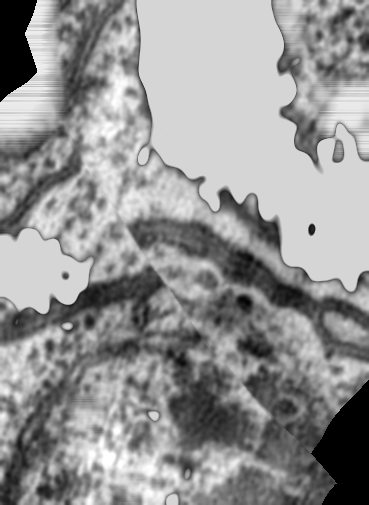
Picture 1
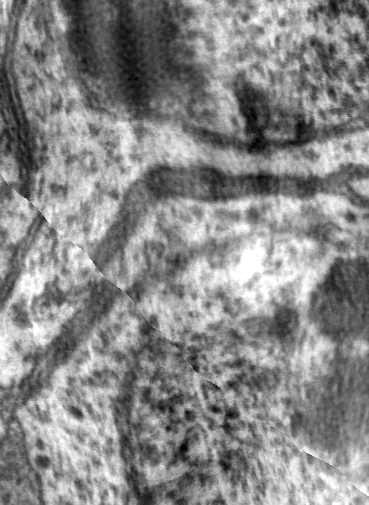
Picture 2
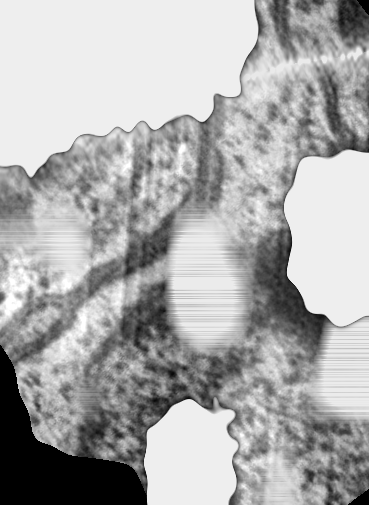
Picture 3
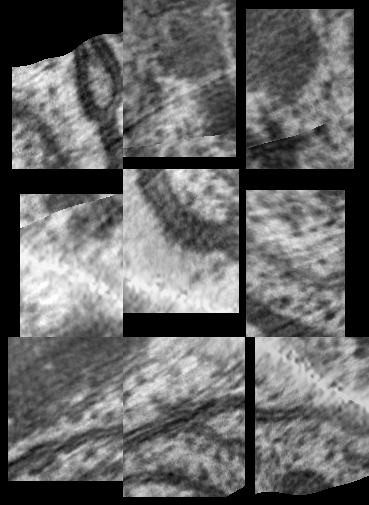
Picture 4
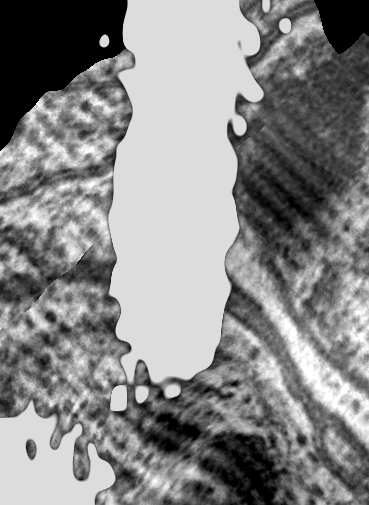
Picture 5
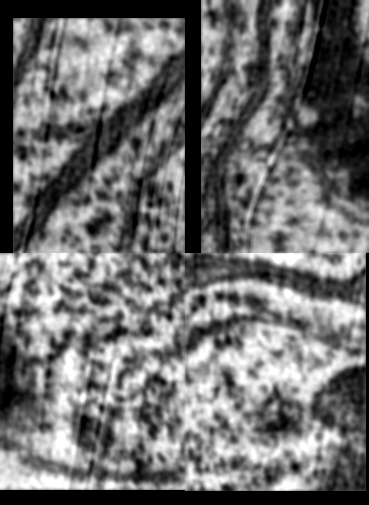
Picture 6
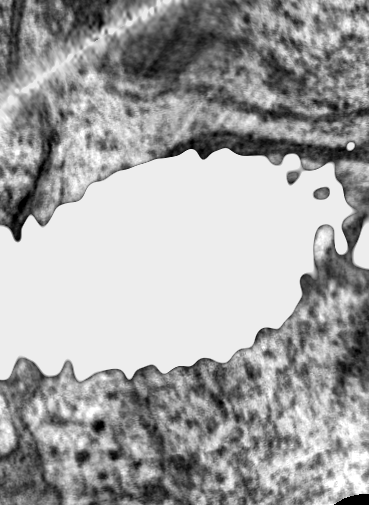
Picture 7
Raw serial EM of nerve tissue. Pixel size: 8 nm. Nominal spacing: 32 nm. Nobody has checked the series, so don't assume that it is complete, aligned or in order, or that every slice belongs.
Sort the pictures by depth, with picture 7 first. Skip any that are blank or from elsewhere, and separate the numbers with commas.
7, 6, 2, 5, 3, 4, 1

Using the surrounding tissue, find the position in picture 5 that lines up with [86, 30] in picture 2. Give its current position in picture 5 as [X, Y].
[290, 119]

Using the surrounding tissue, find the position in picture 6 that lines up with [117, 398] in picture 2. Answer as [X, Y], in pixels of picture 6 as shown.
[118, 245]

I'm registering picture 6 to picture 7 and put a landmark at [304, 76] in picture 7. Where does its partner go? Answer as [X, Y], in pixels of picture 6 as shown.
[109, 422]

